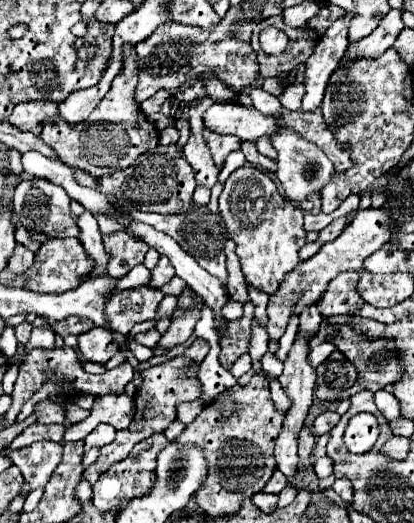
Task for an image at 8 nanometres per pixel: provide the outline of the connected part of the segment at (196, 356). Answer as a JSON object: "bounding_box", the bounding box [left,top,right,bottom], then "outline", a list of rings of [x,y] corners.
{"bounding_box":[84,337,208,483],"outline":[[[198,337],[198,339],[184,351],[184,355],[178,355],[178,357],[174,357],[174,359],[168,361],[168,363],[154,365],[154,367],[142,371],[144,387],[142,387],[140,391],[136,391],[136,397],[134,397],[134,401],[136,401],[136,415],[134,415],[134,421],[130,423],[128,429],[116,431],[116,439],[114,439],[112,443],[104,445],[104,447],[100,449],[100,457],[96,459],[96,463],[92,463],[92,465],[84,471],[84,477],[86,477],[90,483],[94,483],[94,481],[100,477],[100,473],[104,473],[112,463],[116,463],[116,461],[120,461],[120,459],[124,459],[124,457],[128,457],[128,453],[132,451],[132,447],[134,447],[138,441],[150,437],[152,433],[164,431],[164,429],[176,419],[176,403],[180,403],[180,401],[194,401],[194,399],[200,397],[200,385],[198,385],[198,379],[196,379],[198,367],[192,369],[192,371],[182,371],[182,367],[188,365],[190,361],[200,363],[200,361],[206,357],[206,353],[208,353],[208,343]]]}

